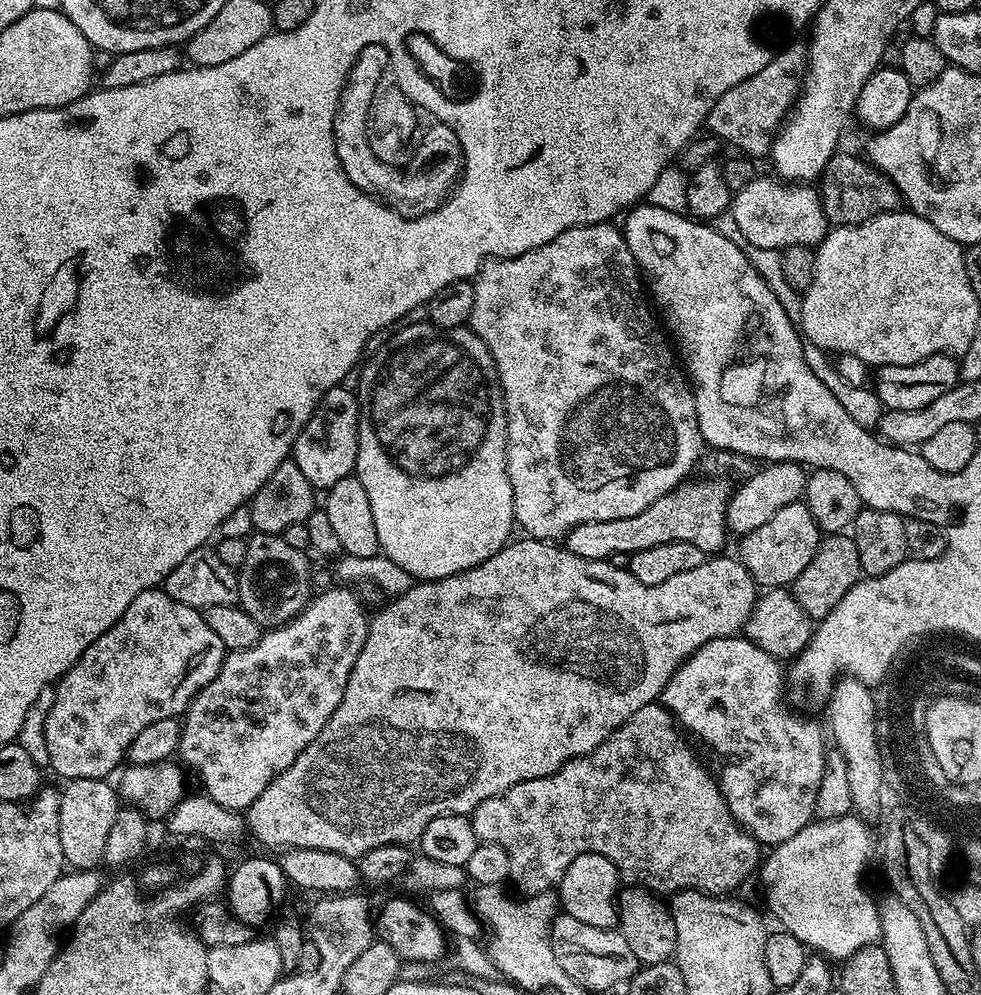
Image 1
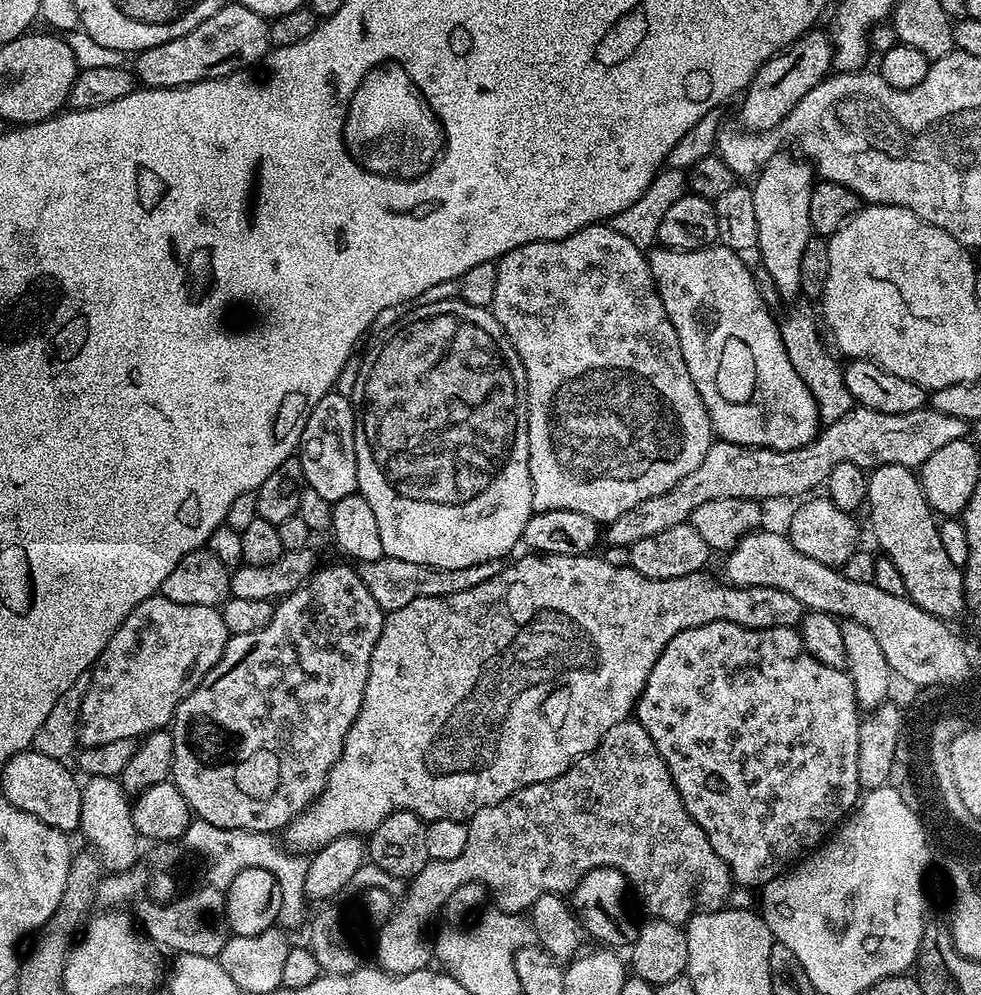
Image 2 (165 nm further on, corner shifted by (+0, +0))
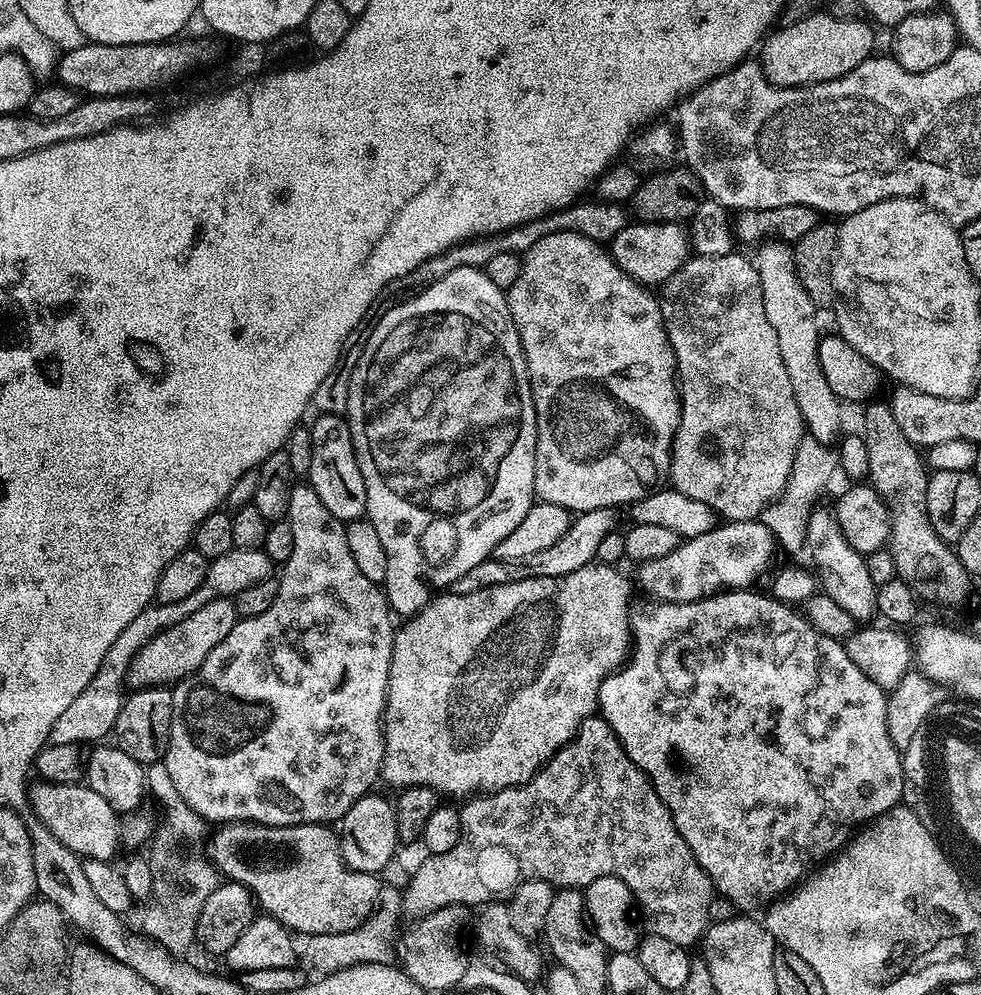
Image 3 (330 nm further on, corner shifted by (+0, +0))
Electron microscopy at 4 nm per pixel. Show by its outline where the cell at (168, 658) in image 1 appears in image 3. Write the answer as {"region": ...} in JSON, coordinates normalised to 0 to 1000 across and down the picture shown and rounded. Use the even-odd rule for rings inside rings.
{"region":[[[235,602],[210,605],[210,609],[198,613],[194,621],[186,621],[172,631],[166,631],[161,638],[153,641],[143,653],[130,670],[131,692],[161,691],[164,689],[178,689],[185,683],[195,680],[210,665],[214,653],[239,633],[242,625],[241,608]]]}

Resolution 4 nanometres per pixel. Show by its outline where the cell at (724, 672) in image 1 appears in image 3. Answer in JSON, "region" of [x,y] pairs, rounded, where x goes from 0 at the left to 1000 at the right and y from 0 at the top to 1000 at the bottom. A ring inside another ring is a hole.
{"region":[[[739,593],[731,595],[728,599],[722,599],[719,603],[708,603],[702,607],[679,607],[676,605],[661,605],[665,607],[645,606],[642,611],[642,626],[644,628],[646,650],[643,652],[642,662],[631,675],[625,675],[624,678],[616,683],[612,690],[612,706],[610,709],[611,719],[615,720],[618,727],[626,734],[626,738],[634,746],[638,758],[661,779],[662,784],[665,785],[671,802],[675,802],[675,806],[683,814],[685,825],[691,834],[691,838],[695,838],[699,850],[703,850],[707,862],[714,867],[716,874],[720,874],[720,878],[726,883],[727,893],[733,899],[735,896],[750,912],[750,915],[758,919],[771,919],[771,916],[774,918],[776,915],[782,914],[784,909],[788,908],[792,903],[798,902],[808,890],[814,889],[829,873],[841,867],[849,858],[855,856],[864,847],[866,841],[874,833],[892,824],[899,817],[914,811],[919,804],[922,786],[922,773],[917,769],[918,757],[907,746],[907,740],[903,734],[903,706],[905,705],[905,701],[902,692],[896,691],[891,685],[887,685],[887,681],[883,681],[883,677],[879,677],[879,673],[875,673],[875,669],[871,669],[871,665],[866,665],[866,659],[862,657],[857,644],[846,641],[842,637],[838,637],[830,629],[826,629],[826,625],[821,623],[819,618],[810,610],[799,607],[786,597],[778,599],[777,596],[771,594]]]}

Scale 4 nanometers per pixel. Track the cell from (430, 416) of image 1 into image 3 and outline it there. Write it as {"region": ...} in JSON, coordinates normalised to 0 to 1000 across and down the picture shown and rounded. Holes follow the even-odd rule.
{"region":[[[472,269],[471,271],[463,271],[459,275],[455,275],[455,279],[451,279],[446,283],[442,283],[442,287],[438,287],[430,295],[426,295],[420,302],[415,302],[413,306],[407,306],[404,310],[388,318],[378,336],[373,340],[374,345],[369,352],[369,362],[365,364],[365,368],[361,368],[361,376],[357,380],[357,404],[355,405],[355,413],[353,421],[355,431],[359,437],[361,450],[363,451],[363,459],[365,460],[365,472],[369,472],[369,484],[373,488],[373,522],[381,529],[381,533],[385,533],[385,538],[389,544],[389,550],[393,552],[393,581],[389,585],[391,598],[396,600],[396,609],[401,616],[407,617],[409,620],[415,621],[421,619],[427,611],[436,608],[438,600],[442,593],[453,593],[461,588],[464,583],[471,581],[471,577],[475,577],[475,573],[483,573],[483,569],[487,569],[487,565],[498,562],[505,556],[508,545],[512,545],[512,541],[516,541],[516,537],[520,537],[520,533],[524,533],[524,529],[528,529],[528,525],[532,525],[532,521],[536,521],[536,513],[540,513],[540,509],[544,506],[546,493],[544,492],[544,472],[546,471],[546,413],[544,412],[544,404],[542,403],[542,389],[540,388],[540,380],[538,379],[538,369],[536,368],[536,360],[532,352],[532,344],[528,340],[528,332],[522,324],[522,317],[518,311],[518,298],[515,290],[504,287],[504,283],[499,283],[499,279],[490,270]]]}

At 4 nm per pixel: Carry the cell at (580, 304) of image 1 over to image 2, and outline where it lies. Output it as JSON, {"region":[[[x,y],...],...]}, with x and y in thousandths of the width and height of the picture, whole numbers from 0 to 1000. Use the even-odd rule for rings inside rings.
{"region":[[[619,224],[598,225],[593,231],[572,241],[549,241],[531,249],[525,249],[510,258],[506,265],[508,287],[504,290],[504,304],[499,318],[509,333],[522,345],[522,353],[534,369],[534,390],[538,395],[538,467],[542,481],[542,510],[548,515],[561,513],[589,513],[609,525],[622,525],[638,513],[646,513],[650,505],[679,496],[699,476],[712,472],[720,452],[728,444],[726,425],[720,408],[699,372],[699,360],[695,360],[695,348],[691,336],[675,308],[675,299],[669,293],[661,257],[642,239],[634,239],[630,231]]]}

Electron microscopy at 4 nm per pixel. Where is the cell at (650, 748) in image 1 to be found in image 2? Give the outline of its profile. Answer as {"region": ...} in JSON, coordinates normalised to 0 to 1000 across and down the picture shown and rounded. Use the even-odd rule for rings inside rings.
{"region":[[[641,722],[622,730],[622,734],[618,734],[618,742],[614,742],[614,746],[610,751],[604,756],[598,756],[597,759],[590,760],[569,782],[565,782],[561,786],[548,786],[544,790],[536,790],[532,794],[520,798],[520,802],[487,814],[476,825],[476,829],[475,854],[471,854],[471,858],[467,858],[467,862],[437,864],[434,870],[430,870],[427,878],[420,881],[415,889],[415,892],[417,891],[416,897],[410,903],[407,902],[404,913],[400,916],[400,921],[393,928],[386,930],[384,937],[387,938],[383,941],[384,966],[382,965],[382,968],[388,977],[394,977],[398,981],[413,981],[414,979],[431,977],[437,972],[436,964],[438,967],[442,960],[441,954],[438,952],[438,939],[436,943],[436,928],[439,927],[440,920],[443,917],[445,920],[452,914],[455,903],[459,903],[459,898],[463,898],[463,894],[467,894],[467,890],[471,890],[475,886],[492,888],[499,897],[501,908],[512,917],[534,919],[541,914],[544,906],[552,903],[552,898],[570,901],[582,897],[583,893],[589,890],[589,886],[598,876],[606,876],[610,872],[623,872],[634,877],[637,885],[642,889],[643,895],[644,892],[648,895],[648,901],[656,908],[656,913],[661,916],[660,920],[662,922],[687,927],[694,931],[700,930],[701,926],[715,915],[731,917],[734,913],[739,912],[743,908],[742,899],[745,898],[746,892],[748,893],[746,875],[740,870],[740,866],[736,866],[736,862],[732,862],[732,858],[728,858],[728,850],[724,850],[724,842],[720,842],[720,838],[712,830],[712,826],[707,826],[707,822],[703,822],[703,818],[687,790],[679,766],[671,758],[667,746],[659,738],[659,734],[647,722]]]}

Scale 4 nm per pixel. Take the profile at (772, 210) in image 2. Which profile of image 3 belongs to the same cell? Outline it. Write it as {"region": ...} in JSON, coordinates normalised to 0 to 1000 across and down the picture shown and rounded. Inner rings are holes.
{"region":[[[784,240],[776,244],[770,253],[769,264],[777,283],[777,308],[781,308],[781,321],[793,340],[797,365],[801,367],[801,377],[805,379],[805,389],[809,391],[809,400],[813,403],[823,437],[839,446],[851,447],[857,437],[858,403],[852,399],[850,392],[846,392],[842,376],[838,376],[838,364],[834,364],[834,348],[838,337],[838,331],[832,327],[834,308],[826,295],[822,295],[818,283],[813,283],[807,249],[800,242]]]}

